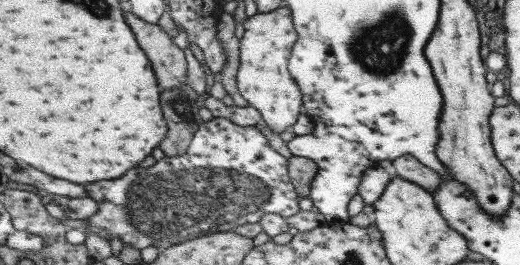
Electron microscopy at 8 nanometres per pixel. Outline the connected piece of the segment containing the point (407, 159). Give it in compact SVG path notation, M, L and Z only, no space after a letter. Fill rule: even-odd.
M412 154L396 158L393 164L396 167L396 175L398 177L422 186L424 190L430 191L433 195L438 190L438 186L443 183L442 177L419 160L416 160Z

